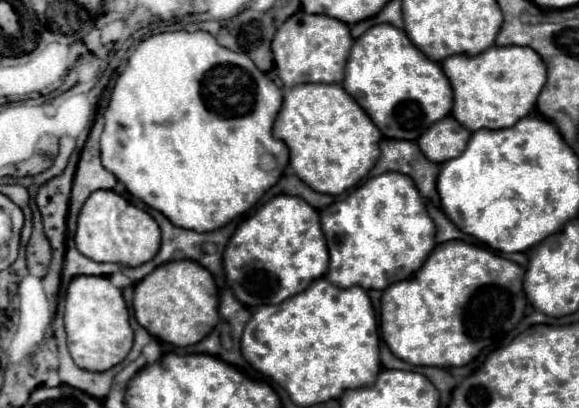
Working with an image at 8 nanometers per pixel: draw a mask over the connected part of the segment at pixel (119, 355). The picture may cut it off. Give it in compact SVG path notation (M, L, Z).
M80 275L74 278L66 292L64 326L68 334L68 350L82 370L110 370L120 364L132 348L134 332L128 322L128 308L122 292L112 286L106 276Z

